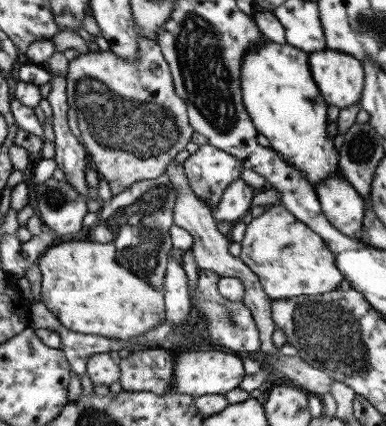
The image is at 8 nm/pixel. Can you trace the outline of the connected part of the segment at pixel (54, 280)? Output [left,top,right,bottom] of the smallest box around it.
[38,240,166,342]

